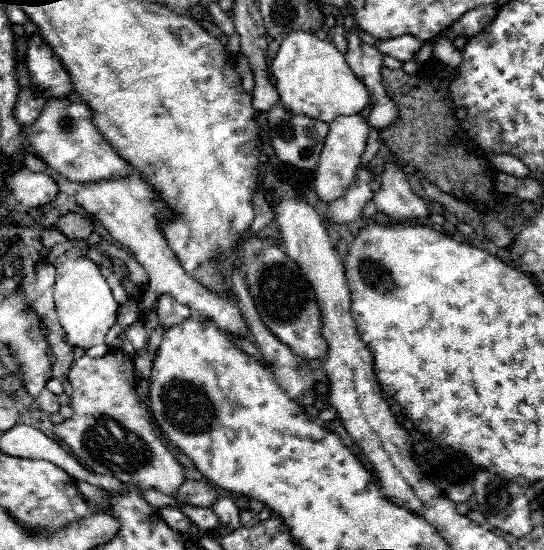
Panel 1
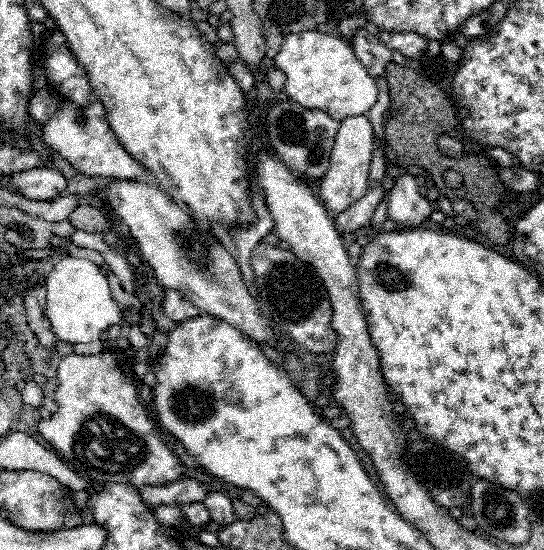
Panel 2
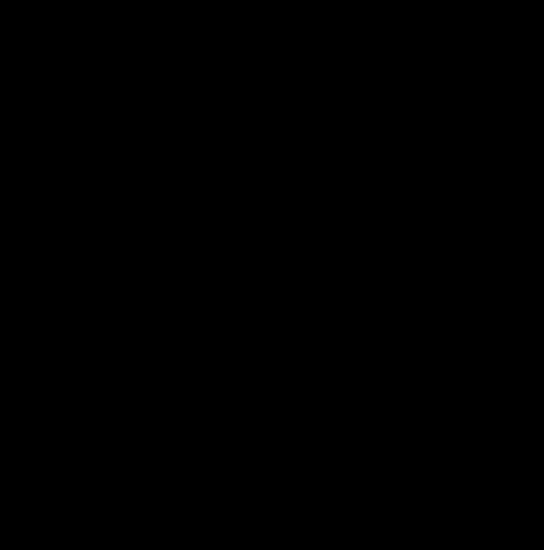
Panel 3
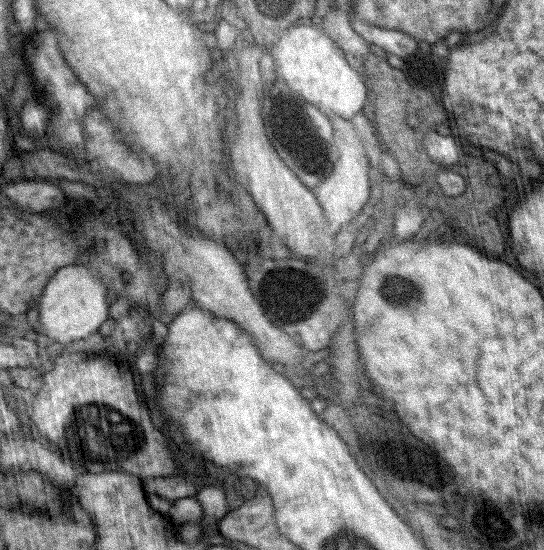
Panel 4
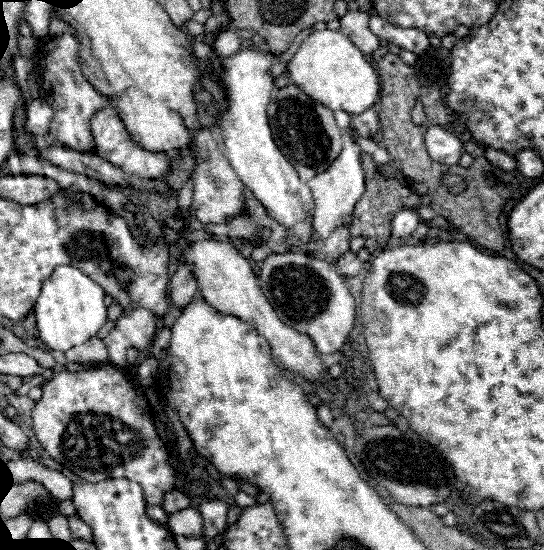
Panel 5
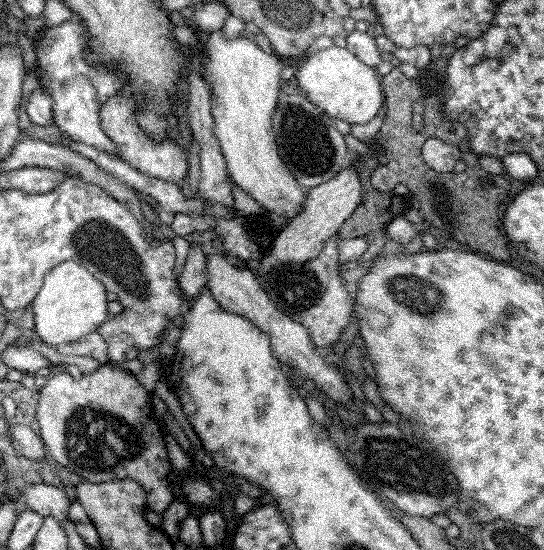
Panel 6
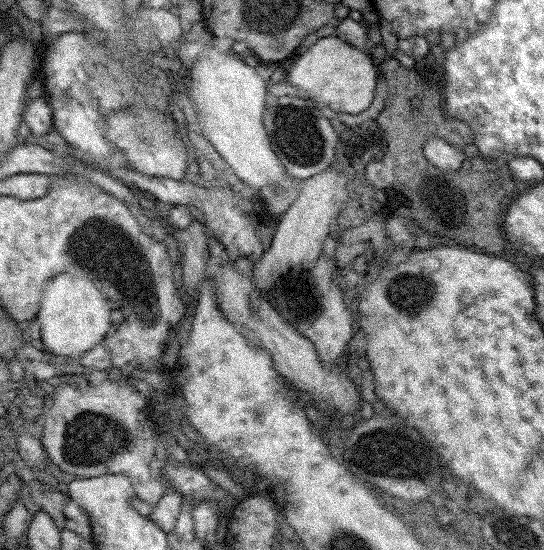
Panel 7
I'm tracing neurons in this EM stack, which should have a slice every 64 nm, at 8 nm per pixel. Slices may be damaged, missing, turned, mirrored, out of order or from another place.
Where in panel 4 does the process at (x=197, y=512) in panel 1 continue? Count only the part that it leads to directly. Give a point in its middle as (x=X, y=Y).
(x=184, y=510)

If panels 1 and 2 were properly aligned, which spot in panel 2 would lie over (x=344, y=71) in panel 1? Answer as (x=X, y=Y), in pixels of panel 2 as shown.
(x=353, y=67)

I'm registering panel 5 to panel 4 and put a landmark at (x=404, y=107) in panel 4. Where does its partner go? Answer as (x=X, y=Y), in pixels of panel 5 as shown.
(x=412, y=104)

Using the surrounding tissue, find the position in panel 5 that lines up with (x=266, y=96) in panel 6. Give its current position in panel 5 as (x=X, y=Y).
(x=263, y=92)

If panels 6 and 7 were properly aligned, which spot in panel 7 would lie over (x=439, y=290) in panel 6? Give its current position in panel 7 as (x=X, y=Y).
(x=426, y=283)

